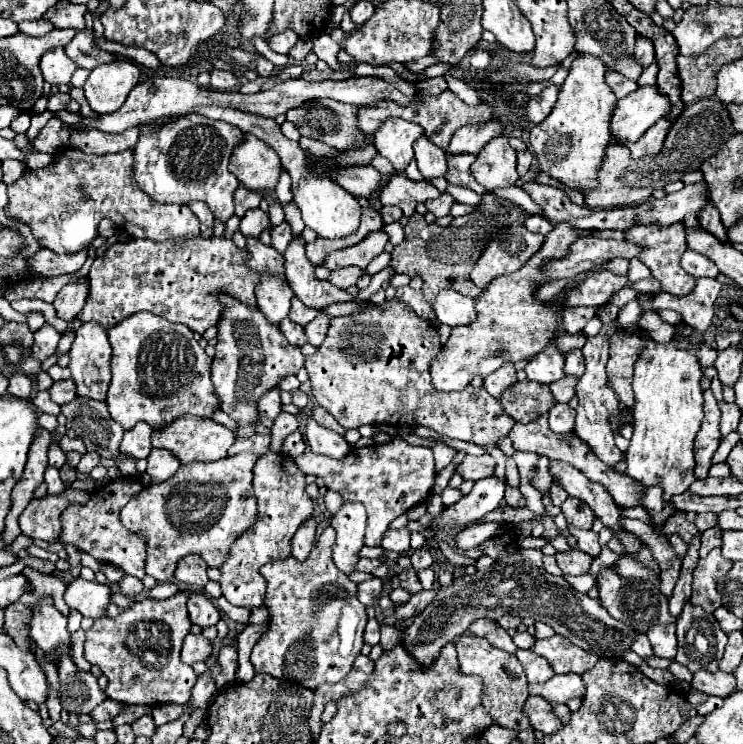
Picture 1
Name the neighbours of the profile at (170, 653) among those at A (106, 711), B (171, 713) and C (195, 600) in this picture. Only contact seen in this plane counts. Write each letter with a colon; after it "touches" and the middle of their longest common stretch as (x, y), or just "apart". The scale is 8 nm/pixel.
A: touches (116, 700)
B: touches (170, 703)
C: touches (187, 609)

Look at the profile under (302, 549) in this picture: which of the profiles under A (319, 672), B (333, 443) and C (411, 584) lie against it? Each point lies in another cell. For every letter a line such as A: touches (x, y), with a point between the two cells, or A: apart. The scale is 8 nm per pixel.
A: touches (307, 555)
B: apart
C: apart

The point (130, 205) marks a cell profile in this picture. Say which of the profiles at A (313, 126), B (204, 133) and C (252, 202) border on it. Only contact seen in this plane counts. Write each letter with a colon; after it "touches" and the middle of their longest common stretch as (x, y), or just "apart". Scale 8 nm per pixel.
A: apart
B: touches (145, 192)
C: apart

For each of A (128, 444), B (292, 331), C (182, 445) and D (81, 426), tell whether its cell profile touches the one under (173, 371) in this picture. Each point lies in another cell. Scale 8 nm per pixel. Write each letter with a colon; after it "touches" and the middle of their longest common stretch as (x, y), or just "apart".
A: touches (139, 422)
B: apart
C: touches (181, 417)
D: touches (111, 416)

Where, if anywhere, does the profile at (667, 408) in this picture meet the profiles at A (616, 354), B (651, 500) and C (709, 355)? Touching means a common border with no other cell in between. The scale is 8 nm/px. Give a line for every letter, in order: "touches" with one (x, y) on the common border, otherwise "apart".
A: touches (633, 370)
B: touches (659, 488)
C: touches (698, 359)

